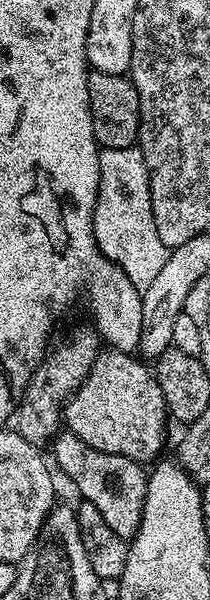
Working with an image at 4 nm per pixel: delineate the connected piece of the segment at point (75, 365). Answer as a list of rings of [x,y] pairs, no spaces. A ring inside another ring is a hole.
[[[90,326],[76,329],[71,336],[64,337],[56,344],[43,356],[40,366],[22,392],[22,399],[16,405],[16,431],[35,446],[49,445],[58,435],[64,424],[66,402],[82,385],[84,378],[88,378],[100,351],[100,337]]]

